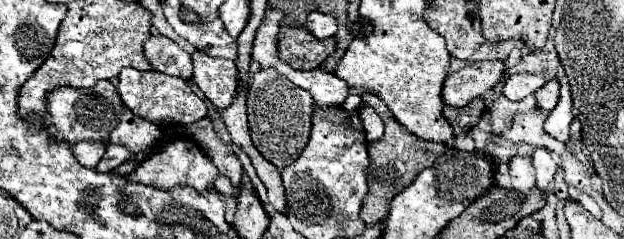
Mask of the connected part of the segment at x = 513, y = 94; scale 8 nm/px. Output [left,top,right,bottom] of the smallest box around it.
[504,72,546,100]

